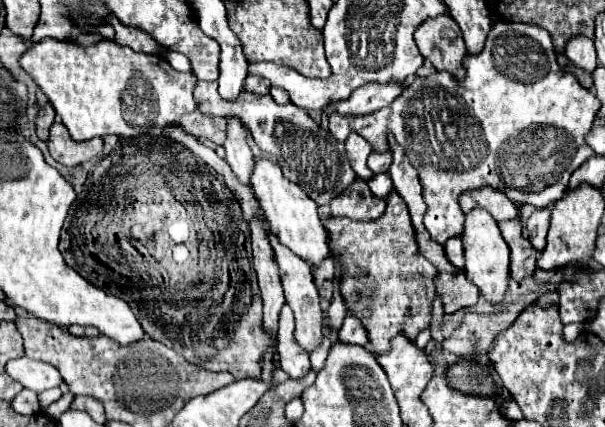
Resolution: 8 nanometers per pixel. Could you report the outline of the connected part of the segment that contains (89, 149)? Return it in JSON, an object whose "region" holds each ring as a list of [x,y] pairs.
{"region":[[[53,123],[51,127],[51,135],[49,135],[49,153],[51,157],[67,167],[75,167],[81,165],[85,161],[89,161],[91,157],[99,155],[103,149],[103,139],[95,137],[91,141],[83,141],[83,143],[75,143],[71,139],[71,135],[67,133],[67,127],[63,123]]]}

